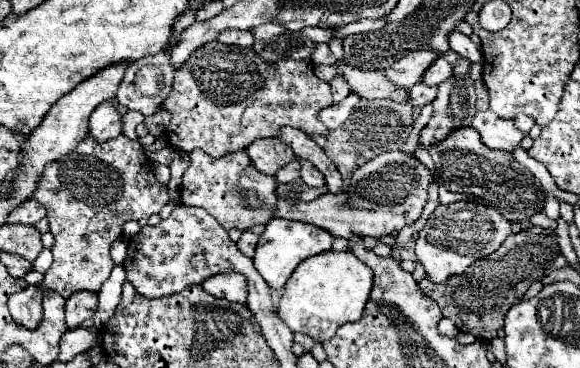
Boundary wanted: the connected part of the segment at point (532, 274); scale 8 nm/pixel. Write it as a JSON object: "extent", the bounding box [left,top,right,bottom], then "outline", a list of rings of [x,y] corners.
{"extent":[418,226,560,342],"outline":[[[534,226],[528,232],[508,236],[498,252],[470,264],[462,274],[450,276],[444,284],[434,284],[424,278],[418,282],[418,286],[440,306],[444,318],[450,318],[460,332],[474,334],[482,342],[488,342],[496,338],[498,328],[502,328],[506,310],[520,302],[534,280],[542,278],[558,252],[560,250],[556,250],[556,234]]]}

